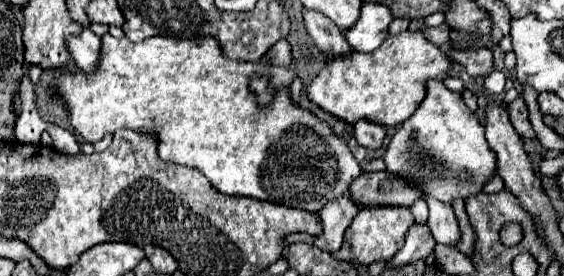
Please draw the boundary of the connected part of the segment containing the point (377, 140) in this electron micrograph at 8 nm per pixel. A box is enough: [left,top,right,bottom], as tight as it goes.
[354,122,386,150]

